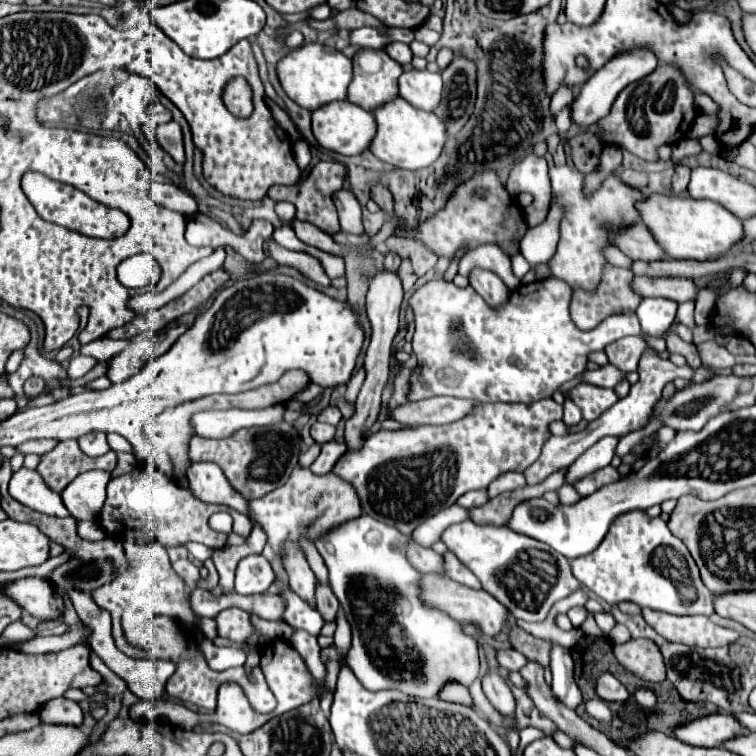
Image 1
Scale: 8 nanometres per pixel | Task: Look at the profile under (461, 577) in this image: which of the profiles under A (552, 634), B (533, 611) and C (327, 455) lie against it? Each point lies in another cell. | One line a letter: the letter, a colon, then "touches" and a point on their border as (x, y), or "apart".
A: apart
B: touches (467, 567)
C: apart

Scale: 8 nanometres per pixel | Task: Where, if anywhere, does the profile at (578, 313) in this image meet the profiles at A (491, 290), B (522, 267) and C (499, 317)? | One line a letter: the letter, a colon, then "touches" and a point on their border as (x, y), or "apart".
A: apart
B: apart
C: touches (569, 311)

